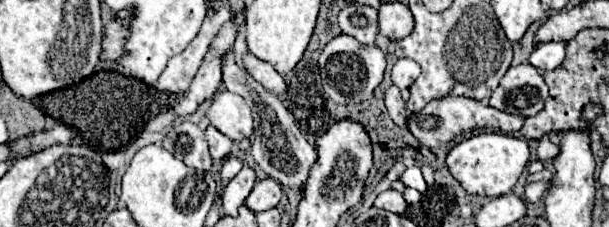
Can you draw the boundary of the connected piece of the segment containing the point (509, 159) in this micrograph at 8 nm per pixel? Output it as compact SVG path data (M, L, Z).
M479 133L457 143L447 153L447 167L461 187L471 195L501 197L513 191L519 175L529 163L529 143L503 133Z

